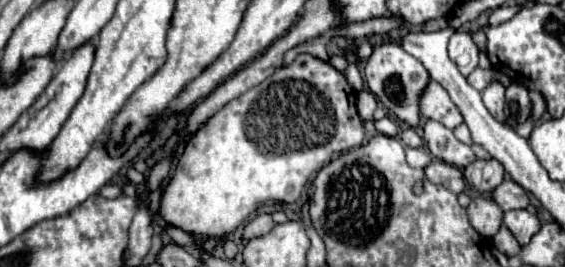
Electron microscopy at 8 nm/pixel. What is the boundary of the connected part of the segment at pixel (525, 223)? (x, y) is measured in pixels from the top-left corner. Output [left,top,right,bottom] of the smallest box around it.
[503,209,541,245]

